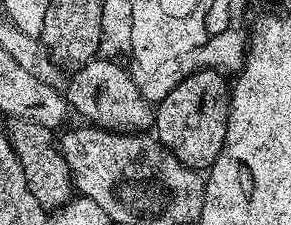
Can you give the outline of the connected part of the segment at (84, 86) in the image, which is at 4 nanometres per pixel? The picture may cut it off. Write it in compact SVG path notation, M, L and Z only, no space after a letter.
M98 56L72 71L73 79L63 86L70 107L82 114L84 121L115 132L145 132L154 125L155 106L147 101L133 80L132 73L117 62Z

